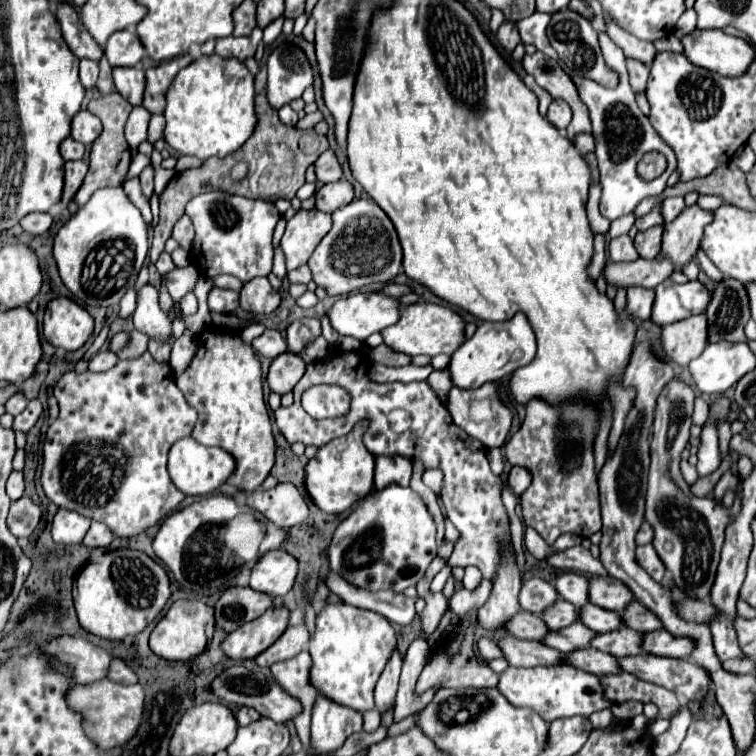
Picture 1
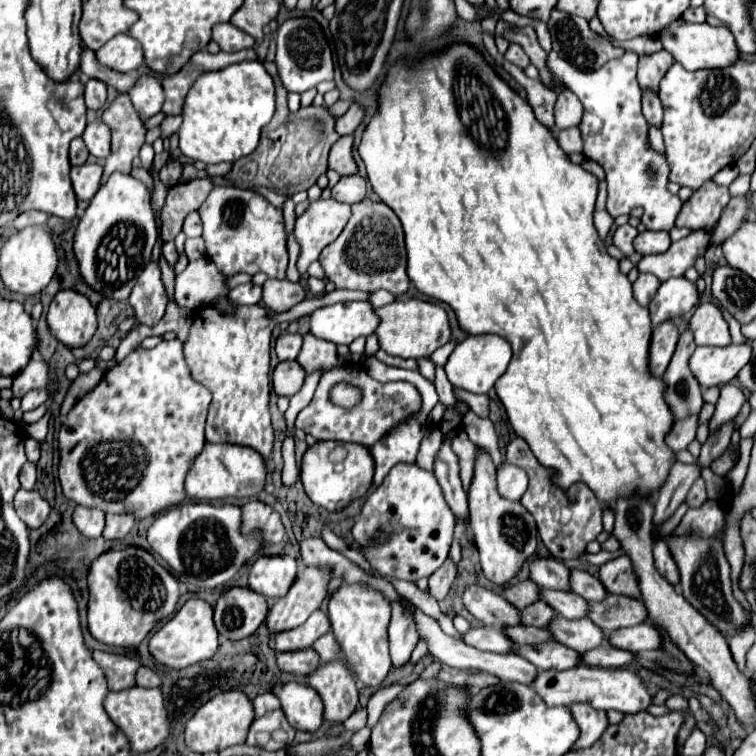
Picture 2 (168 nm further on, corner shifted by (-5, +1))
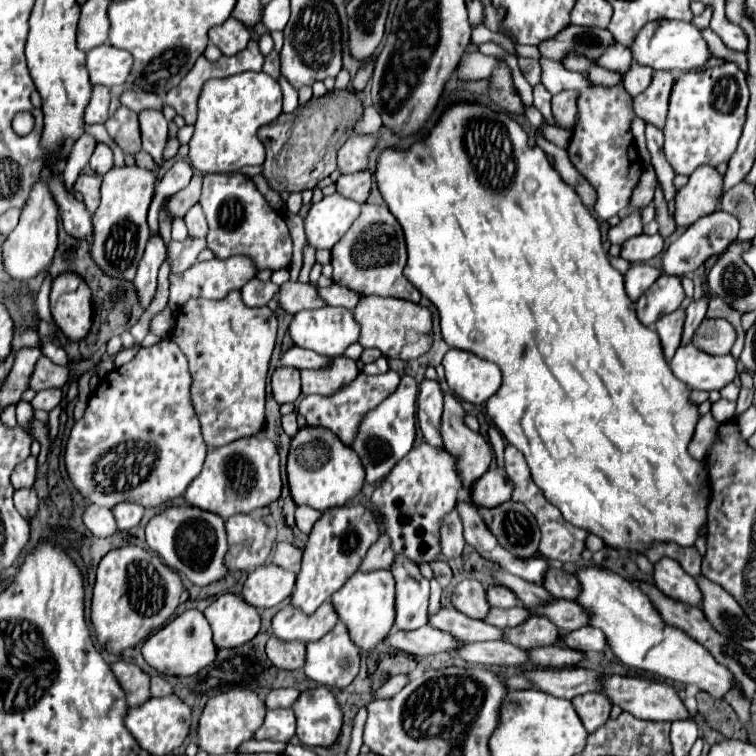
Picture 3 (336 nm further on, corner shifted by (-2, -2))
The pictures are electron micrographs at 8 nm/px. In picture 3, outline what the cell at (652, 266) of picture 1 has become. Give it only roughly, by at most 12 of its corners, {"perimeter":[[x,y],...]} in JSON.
{"perimeter":[[723,210],[691,224],[665,252],[663,272],[695,272],[737,240]]}

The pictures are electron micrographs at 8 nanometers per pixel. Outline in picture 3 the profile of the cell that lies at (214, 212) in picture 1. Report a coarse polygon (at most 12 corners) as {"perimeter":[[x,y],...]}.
{"perimeter":[[205,176],[217,258],[287,268],[291,236],[253,180]]}

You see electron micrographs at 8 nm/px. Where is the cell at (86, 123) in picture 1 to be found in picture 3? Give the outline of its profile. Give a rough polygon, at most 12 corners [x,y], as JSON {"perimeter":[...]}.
{"perimeter":[[97,144],[89,166],[99,176],[113,168],[113,152]]}

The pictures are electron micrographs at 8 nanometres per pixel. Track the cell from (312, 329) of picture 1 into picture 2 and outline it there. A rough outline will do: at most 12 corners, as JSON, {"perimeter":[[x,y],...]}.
{"perimeter":[[304,333],[296,361],[306,373],[336,367],[336,345]]}

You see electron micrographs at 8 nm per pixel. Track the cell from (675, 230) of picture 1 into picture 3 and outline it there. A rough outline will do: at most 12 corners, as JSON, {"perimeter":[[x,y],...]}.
{"perimeter":[[701,166],[675,198],[675,222],[715,212],[721,174]]}

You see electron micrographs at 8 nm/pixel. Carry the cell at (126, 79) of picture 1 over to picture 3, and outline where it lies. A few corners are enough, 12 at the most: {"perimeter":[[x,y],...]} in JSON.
{"perimeter":[[157,110],[139,114],[143,150],[163,164],[167,120]]}

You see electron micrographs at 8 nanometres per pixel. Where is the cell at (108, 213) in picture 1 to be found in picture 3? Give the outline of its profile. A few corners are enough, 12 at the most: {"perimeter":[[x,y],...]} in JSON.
{"perimeter":[[157,172],[103,176],[91,256],[107,276],[135,278],[151,236]]}

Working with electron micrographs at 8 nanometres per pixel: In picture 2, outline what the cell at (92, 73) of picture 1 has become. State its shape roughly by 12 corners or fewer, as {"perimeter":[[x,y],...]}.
{"perimeter":[[86,81],[84,99],[88,109],[106,105],[106,85]]}

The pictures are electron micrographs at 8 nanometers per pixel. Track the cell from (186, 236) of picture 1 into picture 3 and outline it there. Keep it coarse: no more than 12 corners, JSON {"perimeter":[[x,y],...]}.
{"perimeter":[[195,204],[185,222],[191,238],[205,238],[207,220]]}

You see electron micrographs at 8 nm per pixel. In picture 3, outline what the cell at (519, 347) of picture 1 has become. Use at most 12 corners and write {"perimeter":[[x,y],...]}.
{"perimeter":[[451,348],[443,368],[453,394],[485,404],[501,386],[497,364]]}

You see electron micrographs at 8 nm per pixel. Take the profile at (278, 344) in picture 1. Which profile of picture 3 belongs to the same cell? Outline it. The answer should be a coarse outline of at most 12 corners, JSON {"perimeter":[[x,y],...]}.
{"perimeter":[[291,348],[283,354],[281,366],[297,370],[321,370],[333,358]]}

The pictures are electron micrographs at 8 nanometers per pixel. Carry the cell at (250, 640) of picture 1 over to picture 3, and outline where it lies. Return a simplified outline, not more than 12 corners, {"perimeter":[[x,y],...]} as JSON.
{"perimeter":[[363,504],[325,510],[307,538],[291,604],[313,614],[379,540]]}

